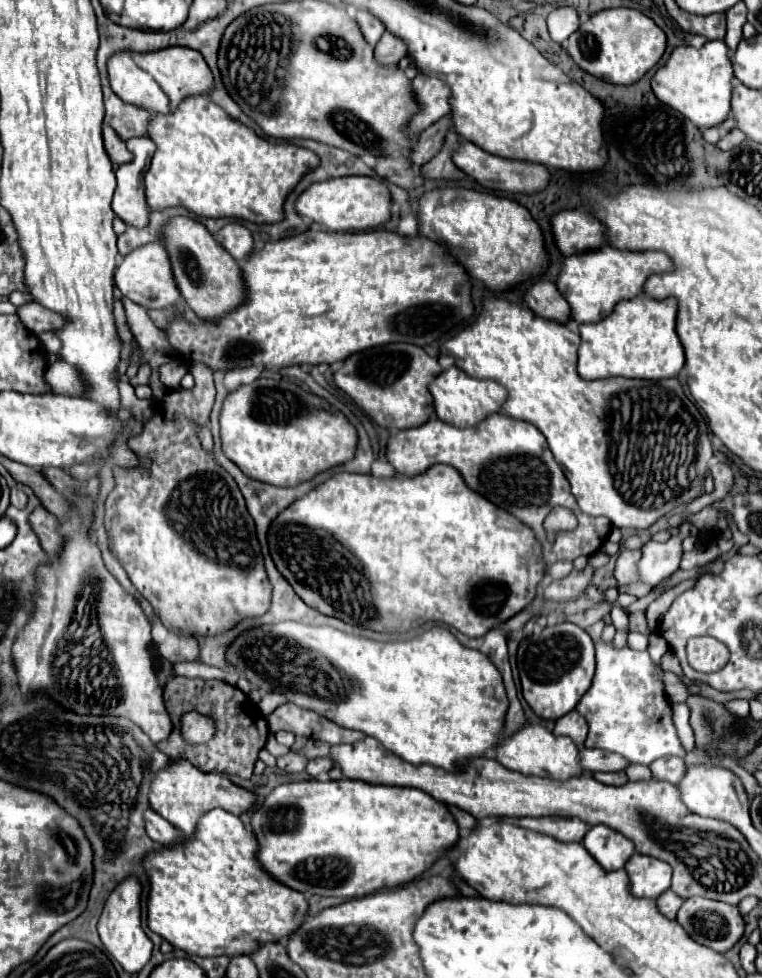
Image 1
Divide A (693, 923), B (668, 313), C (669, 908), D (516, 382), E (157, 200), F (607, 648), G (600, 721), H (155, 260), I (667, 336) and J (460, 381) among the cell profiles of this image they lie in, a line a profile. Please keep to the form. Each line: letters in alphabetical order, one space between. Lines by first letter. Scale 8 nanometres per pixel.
A
B I
C
D
E
F G
H
J

